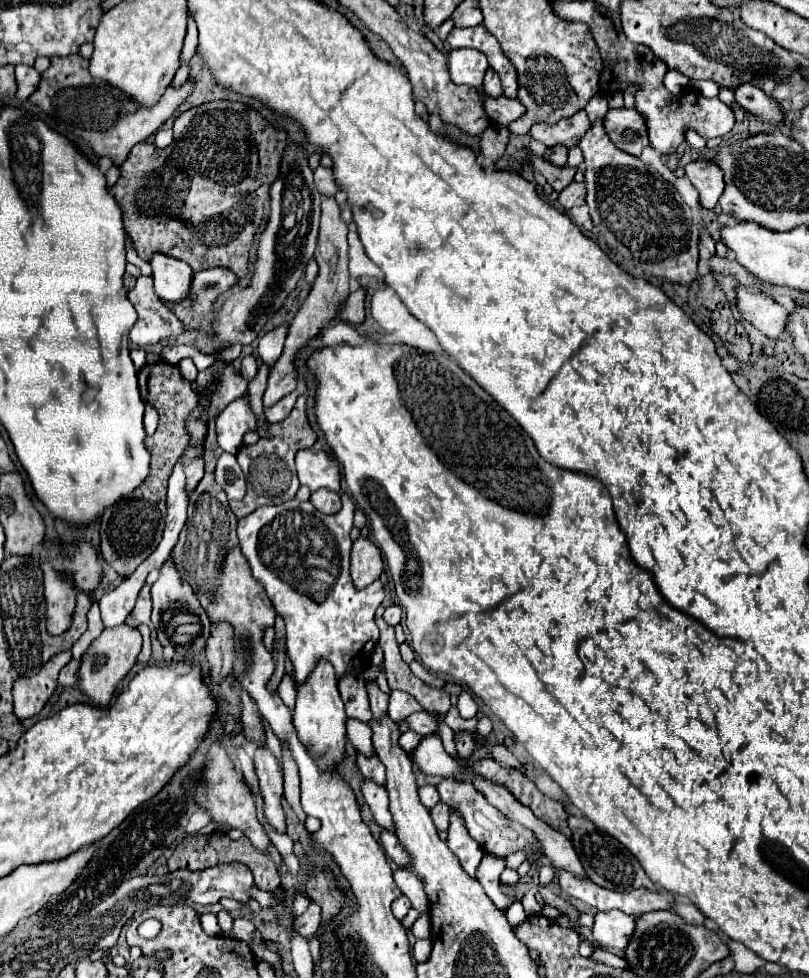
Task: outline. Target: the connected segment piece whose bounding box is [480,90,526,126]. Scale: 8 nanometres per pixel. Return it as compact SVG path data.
M480 90L480 96L482 96L482 104L484 104L488 118L500 126L508 126L510 122L520 118L526 110L516 98L506 98L506 96L492 98L492 96L484 94L482 90Z

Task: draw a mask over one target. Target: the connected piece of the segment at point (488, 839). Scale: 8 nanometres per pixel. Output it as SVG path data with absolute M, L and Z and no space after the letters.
M446 778L446 780L442 780L436 788L438 788L438 794L440 794L440 800L442 800L442 802L454 806L460 814L464 814L462 820L464 820L464 824L466 824L470 836L482 846L484 852L504 858L504 856L510 856L512 852L516 852L516 850L520 850L520 848L528 848L530 844L536 842L536 838L534 838L534 834L532 834L530 830L526 830L522 824L518 824L518 822L506 818L502 812L498 812L498 808L494 808L494 806L474 788L474 784L470 784L470 782L458 782L458 780L454 780L454 778Z

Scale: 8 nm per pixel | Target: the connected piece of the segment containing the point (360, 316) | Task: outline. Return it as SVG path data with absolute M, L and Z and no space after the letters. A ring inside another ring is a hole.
M358 288L348 296L346 308L340 312L342 320L348 320L350 324L360 324L364 320L364 290Z

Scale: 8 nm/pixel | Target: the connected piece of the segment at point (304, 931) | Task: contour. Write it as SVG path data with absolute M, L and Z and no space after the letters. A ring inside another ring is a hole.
M310 904L308 910L296 918L296 926L298 926L298 932L302 936L310 936L310 934L316 934L318 932L318 926L320 926L320 910L318 910L318 904Z

